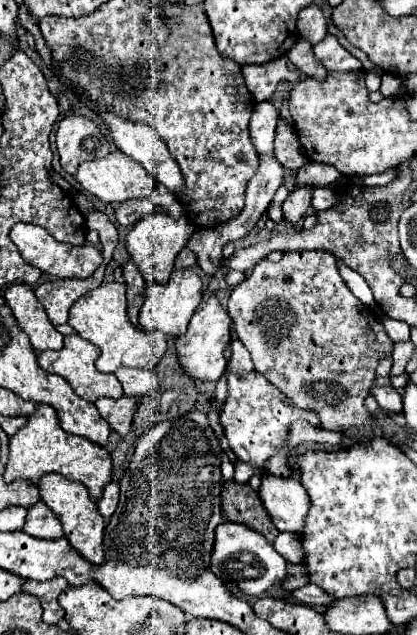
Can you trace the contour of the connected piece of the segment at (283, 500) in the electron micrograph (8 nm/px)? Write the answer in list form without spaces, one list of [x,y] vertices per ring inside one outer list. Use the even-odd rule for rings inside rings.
[[[262,477],[258,495],[278,531],[304,531],[310,499],[296,477]]]

